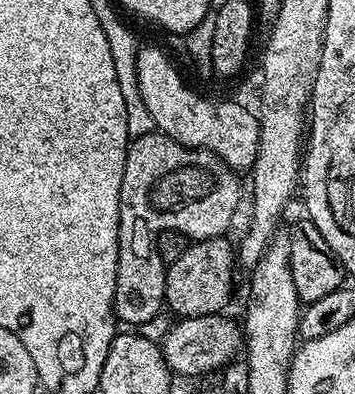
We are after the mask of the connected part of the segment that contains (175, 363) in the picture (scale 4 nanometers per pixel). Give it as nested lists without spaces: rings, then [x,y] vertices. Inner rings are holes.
[[[225,313],[178,318],[167,330],[160,345],[162,355],[168,364],[171,375],[182,378],[198,378],[201,374],[221,371],[239,357],[244,346],[244,330]]]

